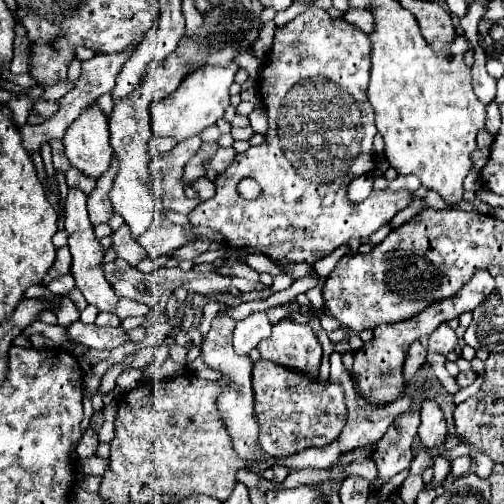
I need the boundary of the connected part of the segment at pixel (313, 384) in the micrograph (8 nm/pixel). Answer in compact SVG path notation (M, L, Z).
M259 359L253 365L253 399L259 425L259 445L269 457L289 457L307 447L333 443L347 421L343 389L339 383L321 385L303 373Z

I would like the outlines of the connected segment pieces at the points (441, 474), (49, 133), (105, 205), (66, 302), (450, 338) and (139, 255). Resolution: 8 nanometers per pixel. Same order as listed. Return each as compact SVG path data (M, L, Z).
M439 455L437 459L435 459L435 475L433 475L433 481L427 485L427 487L433 487L433 485L439 485L439 483L443 483L445 481L445 475L449 473L449 461L445 461L443 459L443 455Z
M127 49L123 53L113 53L113 55L95 55L93 59L89 61L81 61L81 75L79 79L75 81L75 87L63 95L63 101L59 101L59 111L47 119L45 123L41 125L22 125L19 127L20 133L22 135L22 143L28 153L33 153L41 149L41 141L51 141L51 139L63 139L65 135L65 129L81 115L81 111L91 105L93 101L97 101L97 97L101 97L103 93L109 93L113 87L115 87L115 79L123 67L123 63L131 57L135 49Z
M111 165L111 169L99 177L93 193L89 193L89 197L87 197L87 213L89 213L89 219L93 221L93 225L107 223L111 213L113 213L113 207L111 207L107 193L111 189L115 171L117 171L117 165Z
M67 295L59 299L59 307L55 309L55 315L57 315L57 319L59 319L59 325L65 327L65 329L67 329L73 321L79 319L79 311L75 309L75 305L71 303L71 299L69 299Z
M447 323L439 325L429 335L429 351L437 351L437 353L447 355L449 351L453 351L455 345L457 345L457 335L455 335L455 331Z
M121 225L121 227L113 233L111 239L113 239L111 247L115 249L117 257L125 259L131 267L135 267L135 265L145 257L145 251L141 249L141 245L137 245L137 241L131 237L129 225Z

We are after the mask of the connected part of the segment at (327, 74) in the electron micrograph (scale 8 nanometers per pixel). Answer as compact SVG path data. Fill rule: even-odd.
M309 7L285 27L277 27L271 53L259 73L259 93L269 115L265 141L237 153L233 165L217 175L215 197L201 201L193 213L189 213L191 225L217 229L231 247L259 249L275 263L315 263L347 243L347 239L373 235L381 225L389 223L395 213L405 209L411 203L409 191L373 191L359 204L347 199L349 183L375 169L373 137L377 129L373 107L367 101L369 69L369 35L349 25L345 19L329 17L319 7ZM245 177L253 177L261 185L263 191L259 199L245 201L237 195L237 183Z

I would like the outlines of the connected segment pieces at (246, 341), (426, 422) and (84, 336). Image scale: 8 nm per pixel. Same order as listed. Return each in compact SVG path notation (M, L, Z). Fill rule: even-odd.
M253 313L247 319L237 321L235 331L233 331L233 347L241 355L249 355L259 341L269 337L271 333L271 323L265 313Z
M431 399L423 401L419 437L421 437L421 443L423 443L429 451L435 451L437 447L441 447L441 445L445 443L445 437L447 437L447 425L445 425L443 411L441 411L439 405L437 405L435 401L431 401Z
M81 321L73 323L67 329L69 337L89 349L115 349L119 345L129 343L127 331L121 327L99 327L99 325L85 325Z

